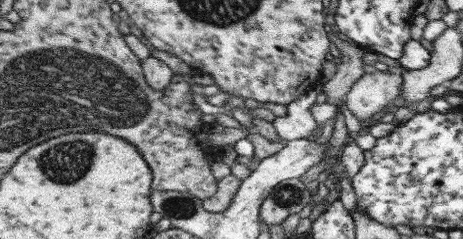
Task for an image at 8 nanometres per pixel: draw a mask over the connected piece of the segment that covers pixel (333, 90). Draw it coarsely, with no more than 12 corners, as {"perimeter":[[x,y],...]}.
{"perimeter":[[328,35],[339,52],[334,75],[322,83],[336,103],[363,72],[363,49]]}

